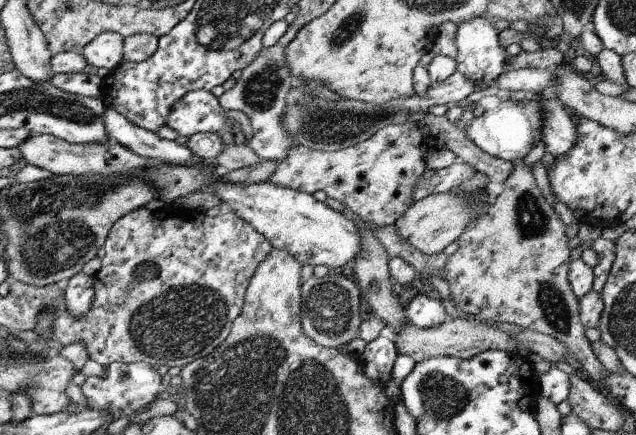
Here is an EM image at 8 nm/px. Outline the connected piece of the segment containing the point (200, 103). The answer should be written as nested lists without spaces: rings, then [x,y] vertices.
[[[191,90],[170,107],[164,125],[173,129],[177,135],[185,137],[197,132],[230,132],[234,121],[227,119],[223,111],[218,98],[209,90]]]

